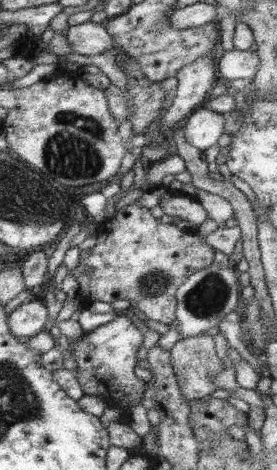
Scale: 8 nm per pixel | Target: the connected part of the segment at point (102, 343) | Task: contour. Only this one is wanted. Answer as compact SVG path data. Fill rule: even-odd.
M115 316L109 324L99 326L91 332L85 332L75 344L71 344L71 352L77 364L77 382L81 386L83 396L97 396L109 408L127 408L129 402L141 404L143 382L135 378L137 352L143 346L145 336L137 330L129 318Z

